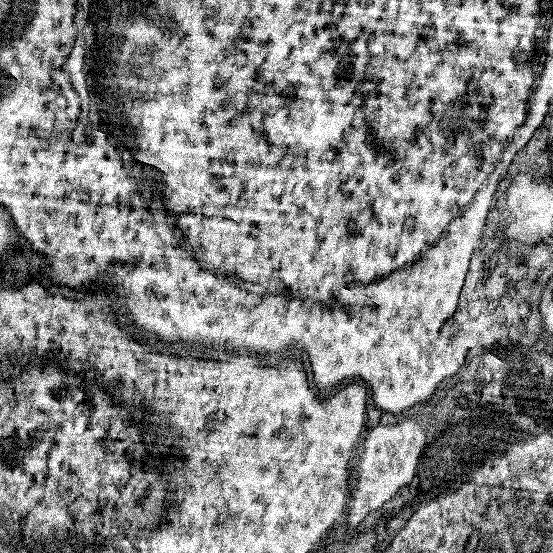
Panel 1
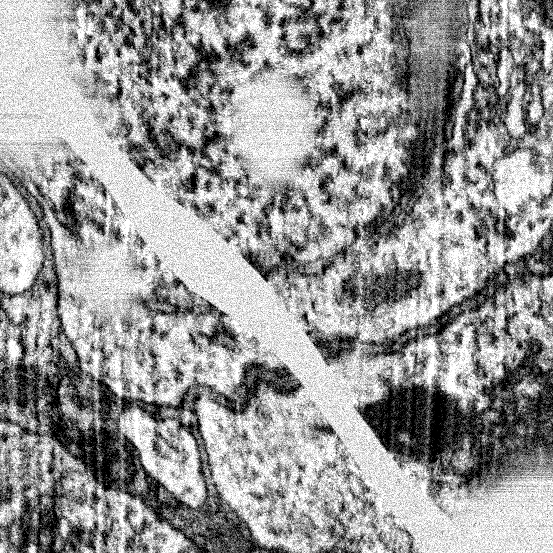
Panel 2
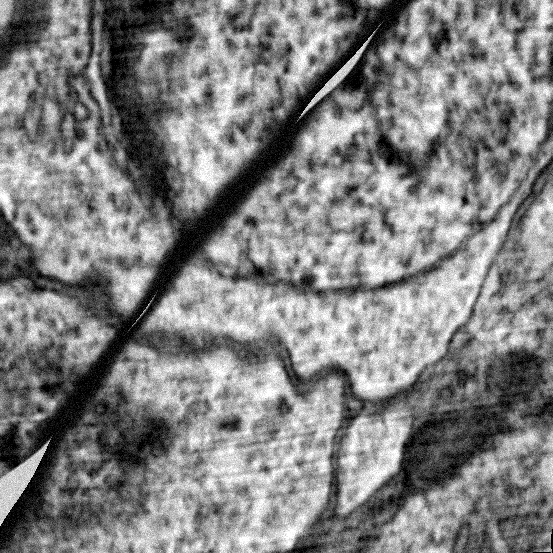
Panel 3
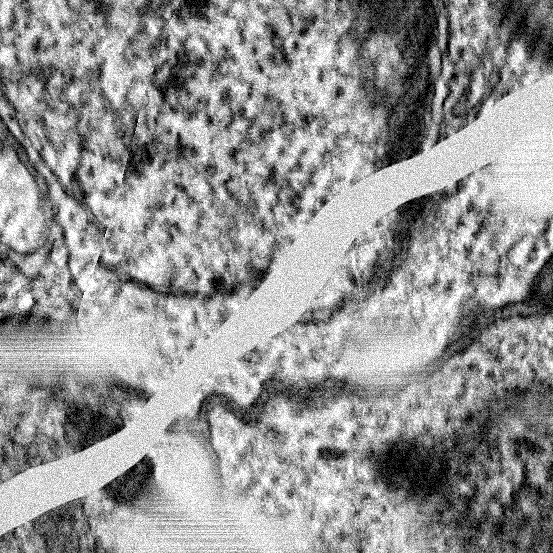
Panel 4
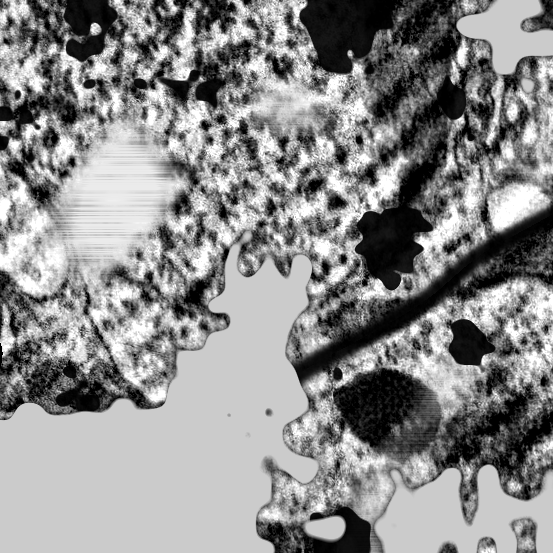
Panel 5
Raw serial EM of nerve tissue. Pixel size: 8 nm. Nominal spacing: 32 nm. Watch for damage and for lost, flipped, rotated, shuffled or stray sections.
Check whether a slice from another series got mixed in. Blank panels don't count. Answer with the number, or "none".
none

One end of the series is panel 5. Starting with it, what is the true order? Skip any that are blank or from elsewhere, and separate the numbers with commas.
5, 2, 4, 3, 1

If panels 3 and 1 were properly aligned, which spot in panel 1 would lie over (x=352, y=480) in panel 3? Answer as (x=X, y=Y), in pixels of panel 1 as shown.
(x=366, y=486)

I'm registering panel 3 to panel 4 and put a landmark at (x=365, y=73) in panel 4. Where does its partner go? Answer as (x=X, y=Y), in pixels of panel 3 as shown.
(x=179, y=73)

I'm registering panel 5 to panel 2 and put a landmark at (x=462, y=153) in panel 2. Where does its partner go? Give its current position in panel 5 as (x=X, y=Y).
(x=457, y=183)

